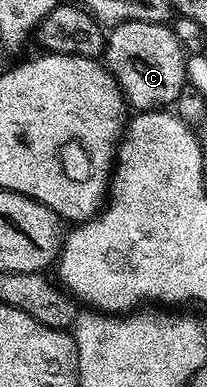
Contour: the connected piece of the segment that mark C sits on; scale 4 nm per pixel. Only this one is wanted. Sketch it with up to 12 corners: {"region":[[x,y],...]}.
{"region":[[110,28],[105,66],[136,112],[167,109],[188,84],[174,30]]}

